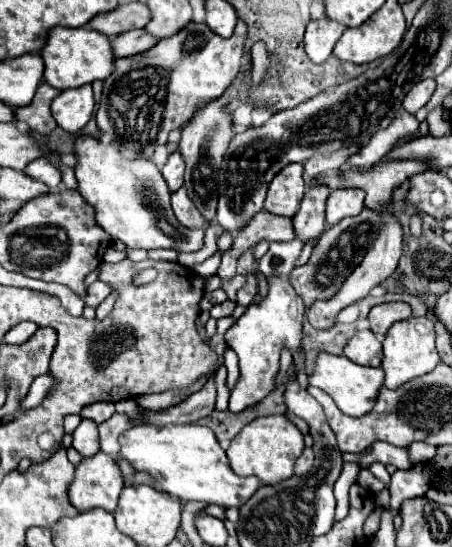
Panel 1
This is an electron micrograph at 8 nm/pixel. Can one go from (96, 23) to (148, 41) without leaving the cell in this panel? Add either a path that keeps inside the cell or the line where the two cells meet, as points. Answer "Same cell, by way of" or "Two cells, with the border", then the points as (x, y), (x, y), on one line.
Two cells, with the border (110, 38), (117, 37), (118, 35), (120, 35), (120, 33), (125, 33), (126, 31), (131, 31), (132, 29), (144, 28)

